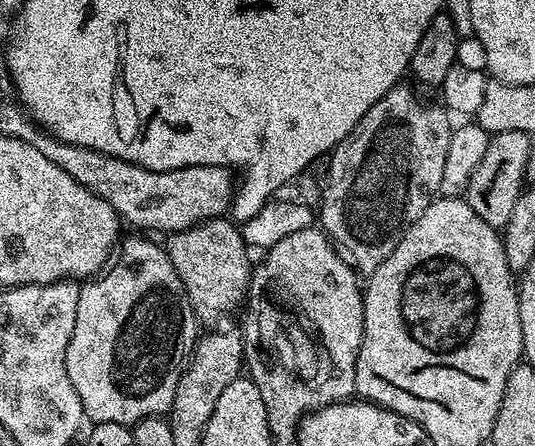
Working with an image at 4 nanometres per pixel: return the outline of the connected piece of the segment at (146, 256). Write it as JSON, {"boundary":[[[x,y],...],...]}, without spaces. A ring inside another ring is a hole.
{"boundary":[[[127,239],[124,240],[125,251],[129,255],[137,255],[137,263],[130,267],[110,266],[80,284],[75,329],[65,350],[67,377],[71,377],[75,393],[79,393],[81,410],[90,424],[132,425],[140,419],[152,415],[164,416],[172,411],[175,389],[179,389],[179,377],[183,377],[189,367],[199,338],[198,317],[183,289],[183,281],[179,281],[179,273],[175,273],[162,244],[145,244],[141,239]]]}

